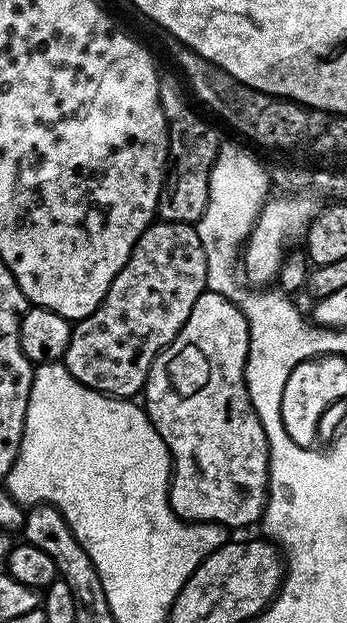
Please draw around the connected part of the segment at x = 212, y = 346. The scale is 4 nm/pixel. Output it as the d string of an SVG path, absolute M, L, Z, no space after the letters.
M206 290L194 302L182 330L156 355L148 371L142 407L168 447L174 469L168 501L185 522L205 520L208 524L244 528L263 517L268 502L268 439L248 397L248 383L244 380L247 364L248 323L242 310L222 294Z

